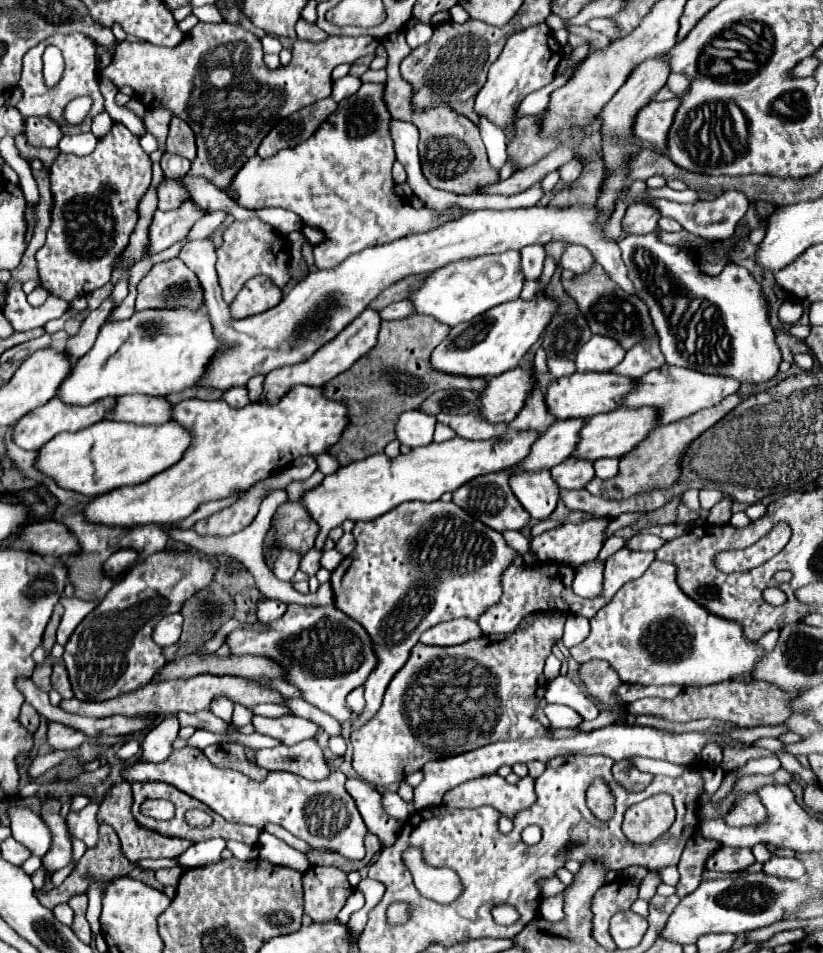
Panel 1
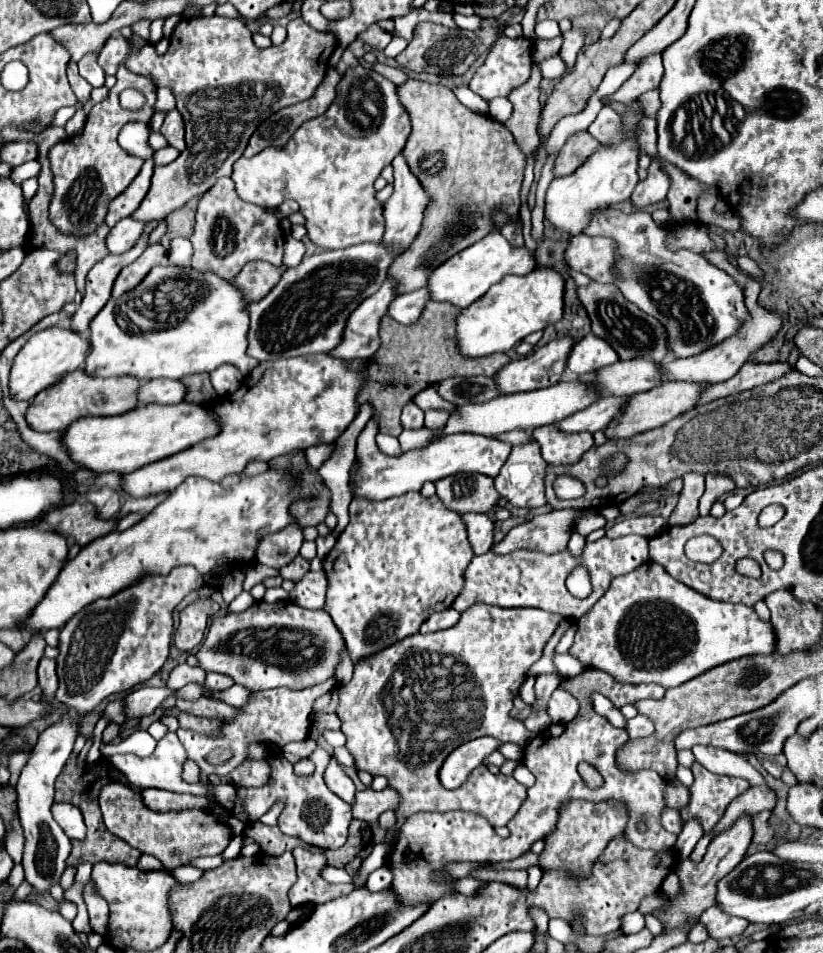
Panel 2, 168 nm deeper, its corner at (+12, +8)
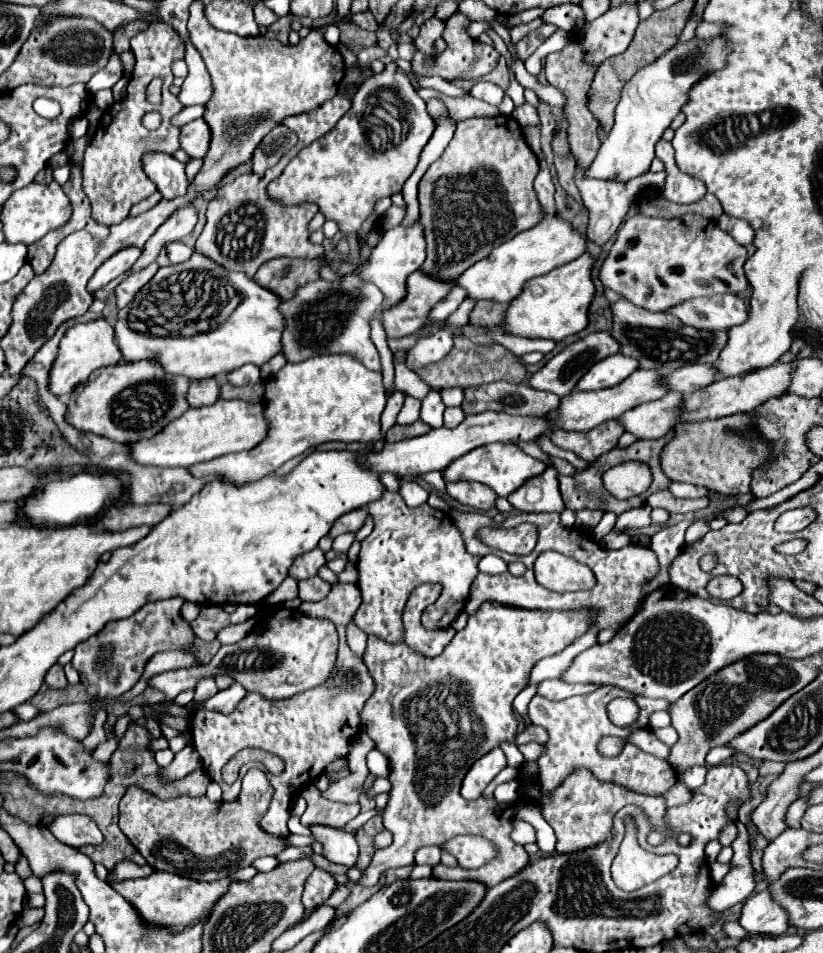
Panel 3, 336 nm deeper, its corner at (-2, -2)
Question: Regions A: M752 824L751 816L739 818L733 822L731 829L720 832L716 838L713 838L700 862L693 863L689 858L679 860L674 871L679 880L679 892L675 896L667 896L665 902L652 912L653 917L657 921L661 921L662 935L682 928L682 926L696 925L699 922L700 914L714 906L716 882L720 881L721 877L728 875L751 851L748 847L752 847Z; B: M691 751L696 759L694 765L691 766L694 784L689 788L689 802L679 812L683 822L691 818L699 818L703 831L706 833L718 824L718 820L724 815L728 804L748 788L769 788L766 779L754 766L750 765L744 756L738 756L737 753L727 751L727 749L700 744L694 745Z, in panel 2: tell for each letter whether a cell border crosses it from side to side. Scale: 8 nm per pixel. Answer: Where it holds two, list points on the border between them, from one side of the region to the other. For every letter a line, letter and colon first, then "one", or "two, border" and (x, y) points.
A: one
B: two, border (696, 762), (699, 762), (712, 772), (738, 776), (750, 787)

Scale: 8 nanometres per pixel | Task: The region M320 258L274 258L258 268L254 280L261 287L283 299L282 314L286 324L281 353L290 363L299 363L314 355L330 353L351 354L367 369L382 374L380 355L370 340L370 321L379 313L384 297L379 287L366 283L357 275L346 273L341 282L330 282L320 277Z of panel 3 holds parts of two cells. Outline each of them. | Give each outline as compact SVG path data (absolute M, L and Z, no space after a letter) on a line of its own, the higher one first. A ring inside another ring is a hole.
M274 258L258 268L254 280L261 287L289 300L298 288L320 279L320 258Z
M353 272L341 276L341 282L329 283L320 278L298 288L296 294L281 303L286 319L281 353L290 363L299 363L314 355L351 354L367 369L382 374L379 352L370 340L369 322L378 315L383 300L379 287L361 281Z

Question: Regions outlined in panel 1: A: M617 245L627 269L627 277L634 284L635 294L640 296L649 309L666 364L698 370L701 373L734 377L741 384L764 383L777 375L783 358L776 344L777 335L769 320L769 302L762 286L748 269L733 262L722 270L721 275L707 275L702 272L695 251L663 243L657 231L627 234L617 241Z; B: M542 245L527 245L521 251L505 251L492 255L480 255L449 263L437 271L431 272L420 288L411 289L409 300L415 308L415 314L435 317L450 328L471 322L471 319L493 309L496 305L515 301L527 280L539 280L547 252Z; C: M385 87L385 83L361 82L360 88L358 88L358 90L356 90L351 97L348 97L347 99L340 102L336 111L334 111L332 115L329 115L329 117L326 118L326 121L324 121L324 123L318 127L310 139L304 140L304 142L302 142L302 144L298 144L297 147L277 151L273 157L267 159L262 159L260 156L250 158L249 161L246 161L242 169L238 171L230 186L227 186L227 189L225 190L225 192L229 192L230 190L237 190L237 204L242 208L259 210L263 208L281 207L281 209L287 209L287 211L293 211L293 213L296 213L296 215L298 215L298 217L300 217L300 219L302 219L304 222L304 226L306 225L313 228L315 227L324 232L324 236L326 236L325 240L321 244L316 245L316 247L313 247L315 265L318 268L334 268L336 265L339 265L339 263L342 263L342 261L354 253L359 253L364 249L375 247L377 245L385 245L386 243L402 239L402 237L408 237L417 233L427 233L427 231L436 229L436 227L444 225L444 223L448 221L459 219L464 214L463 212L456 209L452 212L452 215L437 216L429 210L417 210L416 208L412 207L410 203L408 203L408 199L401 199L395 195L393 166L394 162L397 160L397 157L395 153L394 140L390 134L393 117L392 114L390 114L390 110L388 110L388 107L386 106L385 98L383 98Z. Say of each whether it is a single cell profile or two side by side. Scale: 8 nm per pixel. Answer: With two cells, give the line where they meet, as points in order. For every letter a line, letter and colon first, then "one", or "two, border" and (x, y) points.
A: one
B: two, border (520, 251), (520, 263), (525, 279)
C: one

